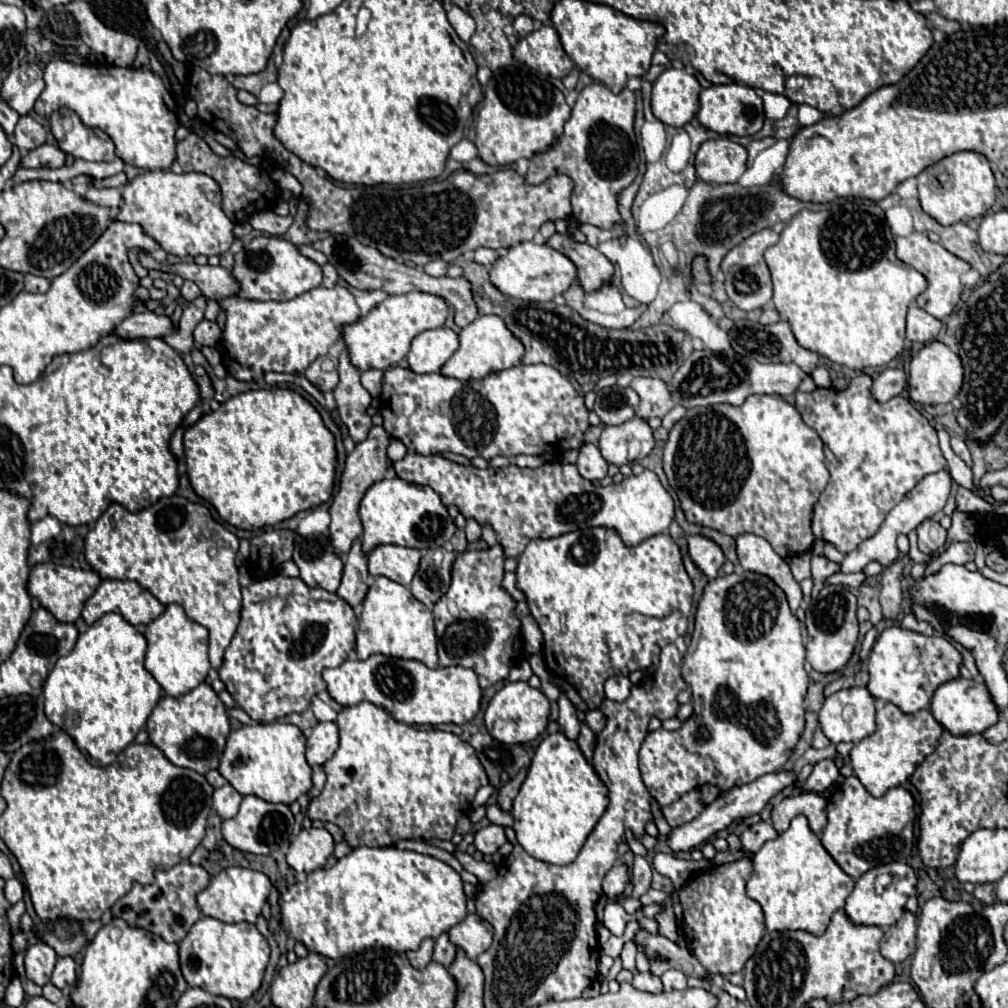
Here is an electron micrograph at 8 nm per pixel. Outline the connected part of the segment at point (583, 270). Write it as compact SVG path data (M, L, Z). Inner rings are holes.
M555 233L547 245L575 263L577 281L587 295L595 293L603 281L611 281L611 273L615 273L615 267L609 263L609 259L587 243L575 243L573 239Z

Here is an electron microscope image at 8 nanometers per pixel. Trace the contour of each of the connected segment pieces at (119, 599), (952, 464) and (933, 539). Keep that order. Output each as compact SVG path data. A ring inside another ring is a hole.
M105 579L97 591L87 599L81 617L87 625L93 625L105 613L119 613L133 627L147 625L163 613L161 605L147 589L141 589L135 581L111 581Z
M937 429L937 435L939 435L939 445L941 445L941 451L943 451L945 459L947 459L951 477L953 477L961 487L967 487L967 489L975 491L977 495L983 495L979 487L973 487L973 473L971 473L971 467L951 451L947 431L945 431L945 429Z
M927 519L917 527L917 535L919 535L919 549L925 555L929 555L931 551L935 551L937 547L941 547L945 543L947 531L939 525L939 521Z

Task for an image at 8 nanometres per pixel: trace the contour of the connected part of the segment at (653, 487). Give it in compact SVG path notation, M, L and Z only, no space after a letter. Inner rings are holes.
M415 451L393 463L395 473L417 485L429 485L439 493L445 505L455 505L465 519L475 519L481 527L491 525L497 543L503 547L505 557L519 557L531 539L553 539L565 533L605 527L615 529L627 547L635 547L641 541L661 535L673 521L673 499L659 483L653 471L625 477L623 483L601 487L583 479L573 463L551 461L535 469L523 469L517 465L477 469L471 465L457 465L441 455L423 457Z

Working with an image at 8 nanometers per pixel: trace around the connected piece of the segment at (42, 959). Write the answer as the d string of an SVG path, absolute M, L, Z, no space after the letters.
M35 943L25 951L25 975L29 981L35 985L45 985L51 979L51 973L55 969L57 953L45 945L45 943Z

